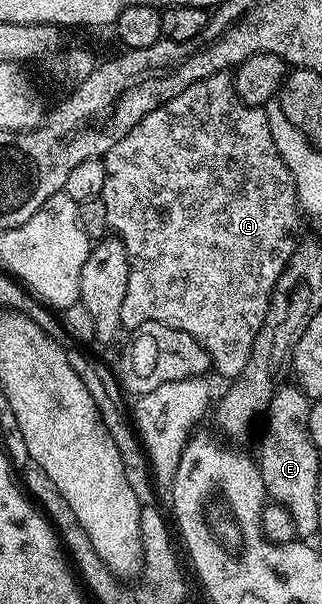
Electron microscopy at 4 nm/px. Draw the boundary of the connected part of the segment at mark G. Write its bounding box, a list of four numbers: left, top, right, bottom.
[101,72,300,380]

